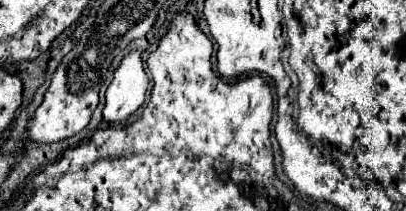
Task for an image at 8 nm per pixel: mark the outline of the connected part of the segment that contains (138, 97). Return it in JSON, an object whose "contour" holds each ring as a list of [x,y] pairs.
{"contour":[[[131,51],[123,57],[121,65],[113,73],[113,81],[107,87],[107,103],[103,109],[103,119],[109,123],[121,123],[131,113],[135,113],[149,89],[149,79],[143,71],[141,51]]]}

